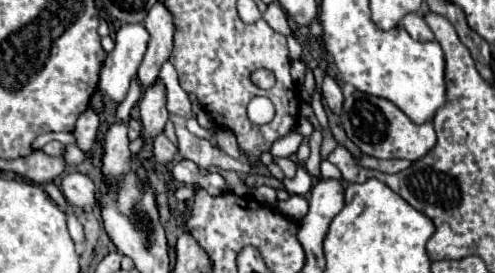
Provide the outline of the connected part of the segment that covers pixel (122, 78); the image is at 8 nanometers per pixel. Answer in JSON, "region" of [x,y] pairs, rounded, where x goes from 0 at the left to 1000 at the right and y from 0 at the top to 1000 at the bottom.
{"region":[[[285,84],[244,92],[236,114],[232,179],[216,201],[200,282],[200,333],[216,348],[232,385],[253,363],[293,201],[297,150],[301,121]]]}

